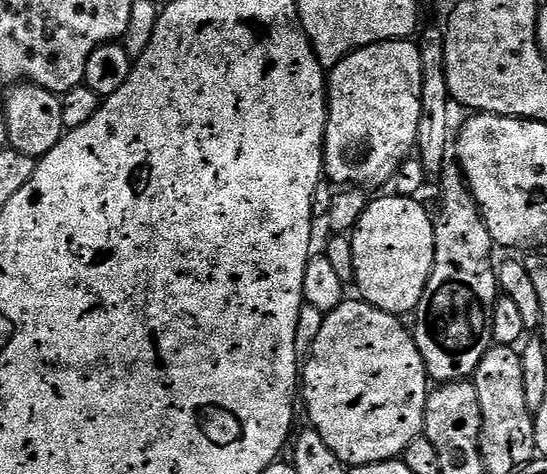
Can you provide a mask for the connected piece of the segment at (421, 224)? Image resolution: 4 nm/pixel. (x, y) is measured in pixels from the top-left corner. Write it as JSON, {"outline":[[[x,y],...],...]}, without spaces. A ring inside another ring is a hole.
{"outline":[[[379,196],[368,203],[365,214],[350,233],[353,250],[354,287],[359,287],[358,295],[364,304],[372,304],[377,310],[387,312],[390,316],[400,318],[414,313],[421,302],[421,294],[425,294],[425,286],[433,270],[435,257],[435,222],[432,213],[427,213],[423,204],[410,200],[407,196]]]}

